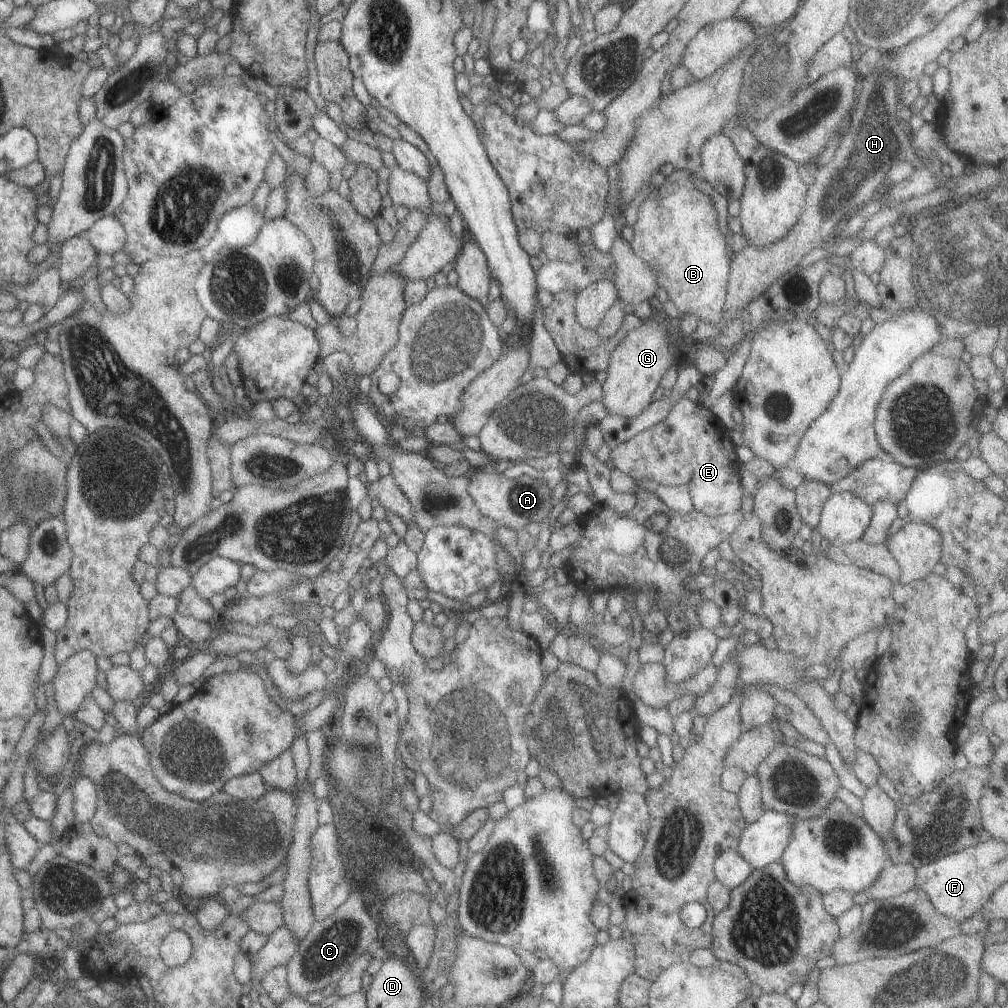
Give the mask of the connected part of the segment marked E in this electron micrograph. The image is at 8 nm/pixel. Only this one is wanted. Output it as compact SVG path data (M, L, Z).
M685 396L673 404L663 420L638 432L629 440L617 444L615 448L610 449L608 457L615 469L624 472L633 480L653 480L658 485L687 487L692 509L708 517L718 517L737 511L740 508L741 498L747 495L740 487L739 462L727 429L709 409Z

